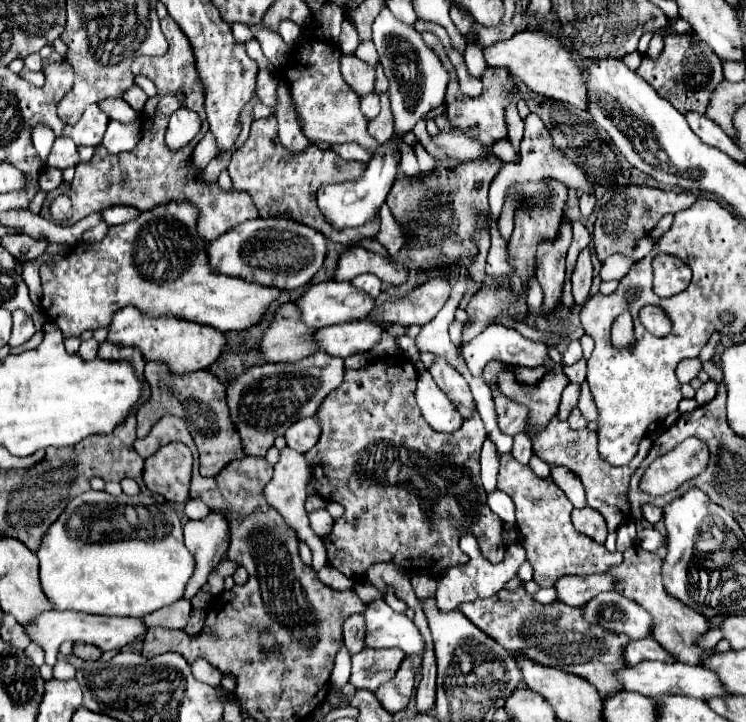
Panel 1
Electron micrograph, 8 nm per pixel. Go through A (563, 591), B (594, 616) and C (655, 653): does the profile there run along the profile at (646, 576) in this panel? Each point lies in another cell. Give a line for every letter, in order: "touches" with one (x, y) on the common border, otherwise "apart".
A: touches (612, 579)
B: touches (640, 607)
C: touches (663, 647)

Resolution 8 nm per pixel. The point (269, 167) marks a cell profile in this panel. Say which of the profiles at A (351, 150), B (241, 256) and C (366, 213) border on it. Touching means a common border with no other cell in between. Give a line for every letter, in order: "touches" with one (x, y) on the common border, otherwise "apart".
A: touches (347, 159)
B: touches (296, 221)
C: touches (321, 211)

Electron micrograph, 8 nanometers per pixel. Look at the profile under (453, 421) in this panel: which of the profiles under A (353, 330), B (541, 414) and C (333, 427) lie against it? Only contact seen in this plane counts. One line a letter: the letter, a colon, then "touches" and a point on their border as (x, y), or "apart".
A: apart
B: apart
C: touches (423, 417)

